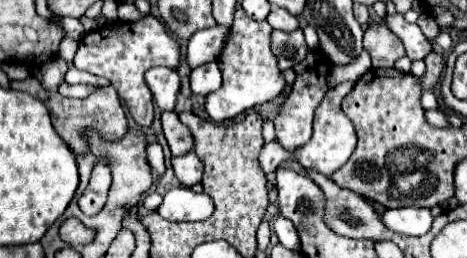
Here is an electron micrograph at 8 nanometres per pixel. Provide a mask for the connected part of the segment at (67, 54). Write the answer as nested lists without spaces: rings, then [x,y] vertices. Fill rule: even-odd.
[[[66,36],[60,43],[58,57],[62,57],[62,59],[68,61],[68,63],[72,63],[72,59],[74,59],[74,55],[76,55],[79,44],[80,42],[78,40]]]

